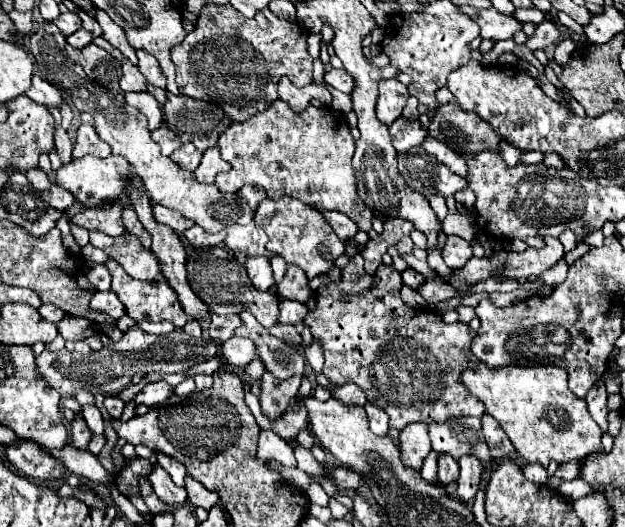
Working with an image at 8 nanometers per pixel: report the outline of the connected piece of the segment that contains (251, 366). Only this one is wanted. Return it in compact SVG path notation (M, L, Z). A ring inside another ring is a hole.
M253 359L251 363L247 363L247 365L243 367L243 371L245 371L245 375L251 377L251 379L261 379L261 375L265 373L265 367L263 367L263 361L261 361L261 359Z

